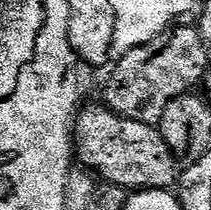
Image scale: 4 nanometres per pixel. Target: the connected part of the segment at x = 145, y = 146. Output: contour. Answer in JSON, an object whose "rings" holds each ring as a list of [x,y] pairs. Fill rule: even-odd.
{"rings":[[[103,104],[86,106],[79,111],[76,119],[76,125],[74,127],[74,154],[79,161],[81,158],[85,162],[81,163],[93,175],[99,176],[105,182],[118,184],[129,192],[172,190],[177,185],[178,163],[176,157],[170,152],[166,140],[161,136],[156,126],[148,126],[145,122],[124,118]]]}

